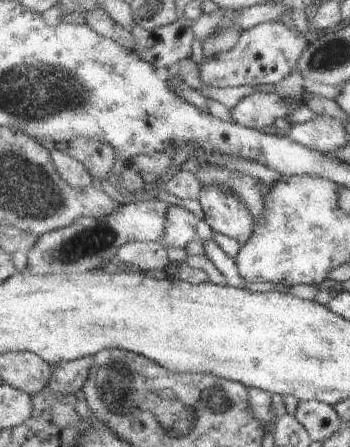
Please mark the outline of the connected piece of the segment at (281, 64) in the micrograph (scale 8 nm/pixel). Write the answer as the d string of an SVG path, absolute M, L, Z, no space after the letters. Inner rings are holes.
M265 22L245 30L240 35L237 46L224 55L203 58L200 66L202 82L207 87L239 88L239 86L262 87L271 86L285 81L293 70L298 68L303 52L309 44L305 35L293 26L285 26L283 22Z

